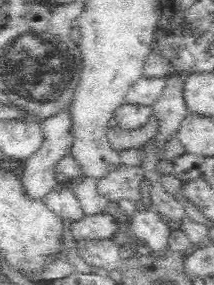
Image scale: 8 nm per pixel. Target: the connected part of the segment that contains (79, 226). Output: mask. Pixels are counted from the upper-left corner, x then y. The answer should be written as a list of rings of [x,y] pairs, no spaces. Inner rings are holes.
[[[101,212],[82,216],[75,220],[70,228],[69,236],[76,240],[86,240],[86,238],[112,240],[120,232],[120,222],[115,215]]]

